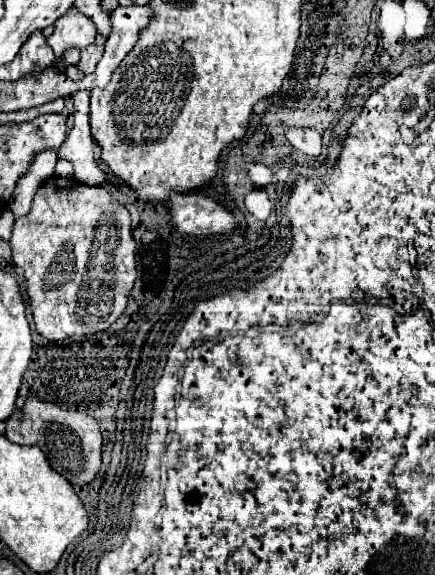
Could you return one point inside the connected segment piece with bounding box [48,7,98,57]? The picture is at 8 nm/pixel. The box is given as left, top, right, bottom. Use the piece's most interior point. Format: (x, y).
(72, 29)

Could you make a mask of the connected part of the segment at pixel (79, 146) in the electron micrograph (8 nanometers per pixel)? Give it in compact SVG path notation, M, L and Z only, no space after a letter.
M78 91L74 95L74 127L68 139L60 145L58 155L74 165L74 179L86 185L102 185L106 181L106 171L96 159L96 143L90 133L88 117L90 91Z

